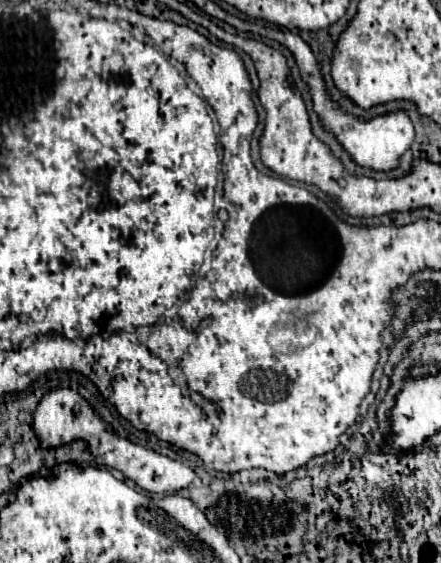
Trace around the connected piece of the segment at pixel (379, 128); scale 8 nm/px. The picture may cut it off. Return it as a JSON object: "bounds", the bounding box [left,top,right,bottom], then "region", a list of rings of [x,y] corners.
{"bounds":[234,19,414,171],"region":[[[234,19],[234,25],[236,29],[242,29],[242,31],[252,31],[252,33],[258,33],[262,37],[270,37],[274,41],[280,41],[282,45],[286,45],[298,65],[300,65],[300,73],[302,73],[302,79],[308,83],[310,87],[310,93],[312,93],[312,99],[314,99],[314,111],[320,115],[324,127],[328,131],[332,131],[338,141],[344,145],[344,149],[354,157],[354,161],[362,167],[370,167],[374,171],[390,171],[394,167],[398,167],[398,159],[402,157],[402,153],[412,145],[414,141],[414,125],[410,121],[410,117],[406,115],[406,111],[398,109],[398,111],[390,111],[390,113],[384,113],[384,115],[378,115],[378,117],[372,117],[370,121],[368,119],[362,119],[362,117],[356,117],[352,113],[344,113],[340,109],[340,105],[336,101],[330,99],[330,93],[326,89],[326,81],[322,77],[322,67],[316,59],[316,55],[312,53],[310,45],[300,37],[300,35],[294,35],[292,31],[288,29],[266,29],[258,23],[250,23],[250,21],[244,21],[244,19]]]}

